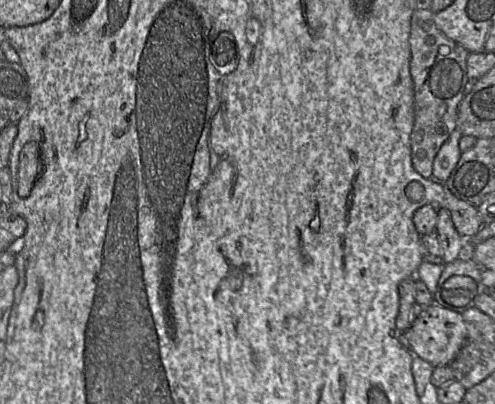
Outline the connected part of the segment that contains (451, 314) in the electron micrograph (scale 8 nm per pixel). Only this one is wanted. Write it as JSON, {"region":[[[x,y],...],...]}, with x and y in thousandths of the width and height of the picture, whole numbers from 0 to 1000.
{"region":[[[875,752],[855,770],[818,824],[832,879],[869,899],[877,911],[909,903],[925,881],[943,832],[933,777]]]}

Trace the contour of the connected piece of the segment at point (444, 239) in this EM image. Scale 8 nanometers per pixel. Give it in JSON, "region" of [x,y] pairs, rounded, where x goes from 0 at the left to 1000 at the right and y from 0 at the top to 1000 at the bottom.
{"region":[[[883,515],[883,520],[885,545],[879,577],[897,651],[907,653],[937,631],[941,592],[923,574],[907,525],[895,515]]]}

